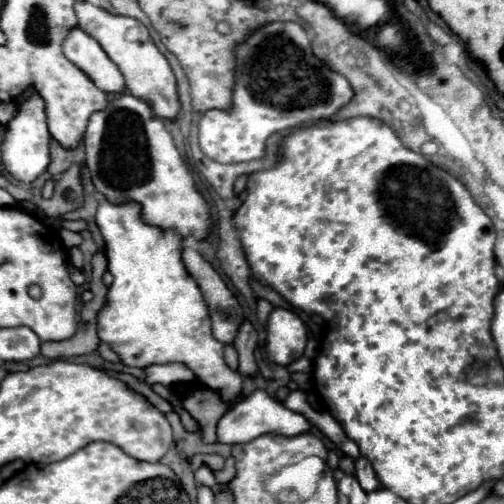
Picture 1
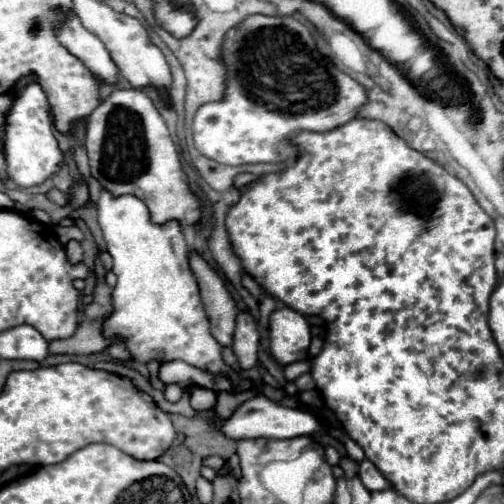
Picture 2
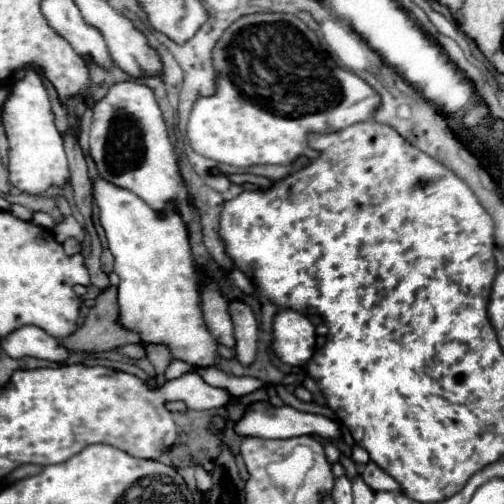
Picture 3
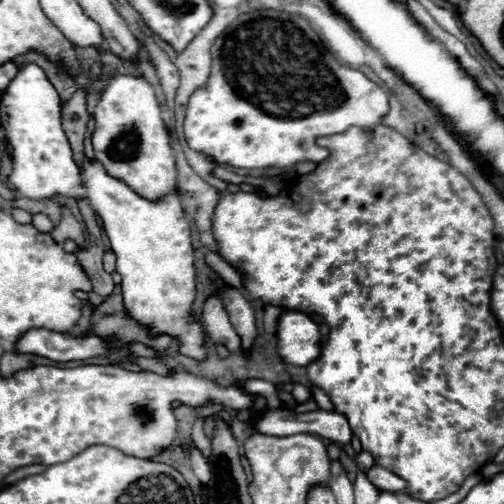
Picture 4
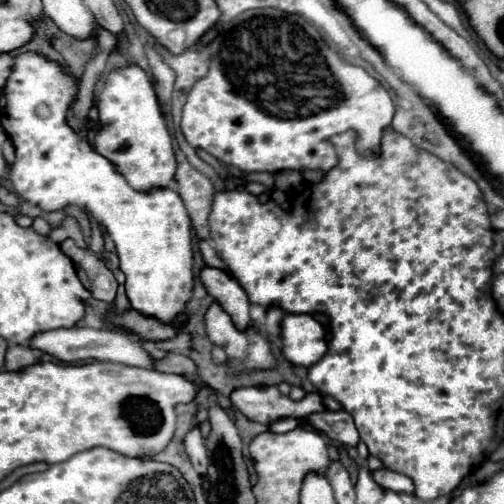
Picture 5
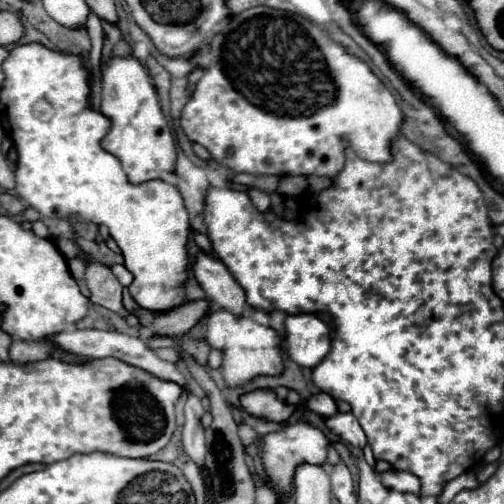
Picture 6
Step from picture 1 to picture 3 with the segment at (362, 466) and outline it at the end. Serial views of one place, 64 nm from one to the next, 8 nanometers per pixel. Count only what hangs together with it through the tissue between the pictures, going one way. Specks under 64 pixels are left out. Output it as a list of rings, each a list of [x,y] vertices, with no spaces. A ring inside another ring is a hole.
[[[372,460],[362,468],[360,472],[362,480],[372,488],[372,490],[400,490],[400,486],[396,484],[396,480],[392,480],[392,476],[388,476],[382,468],[378,468]]]

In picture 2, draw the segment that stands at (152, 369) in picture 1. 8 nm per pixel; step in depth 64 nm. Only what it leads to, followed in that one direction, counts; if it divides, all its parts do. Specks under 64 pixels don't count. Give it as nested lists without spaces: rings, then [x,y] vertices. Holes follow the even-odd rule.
[[[174,360],[174,362],[164,362],[158,370],[158,378],[168,386],[168,384],[180,384],[182,388],[188,388],[192,384],[198,384],[202,388],[212,388],[212,390],[226,390],[232,392],[232,386],[228,382],[228,378],[214,380],[214,376],[210,376],[208,372],[202,372],[182,360]]]

